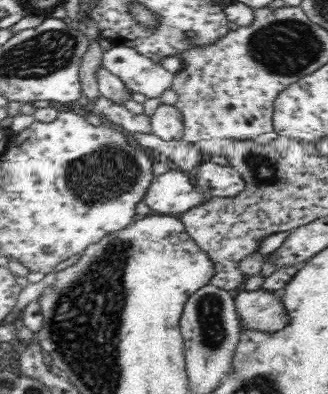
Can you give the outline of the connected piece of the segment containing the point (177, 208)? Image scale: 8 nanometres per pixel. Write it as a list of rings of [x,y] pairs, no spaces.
[[[171,169],[164,174],[154,177],[143,200],[150,210],[156,211],[158,214],[176,216],[202,206],[202,203],[205,203],[208,198],[210,198],[210,196],[203,193],[198,185],[196,186],[190,183],[190,179],[182,172],[182,170]]]

